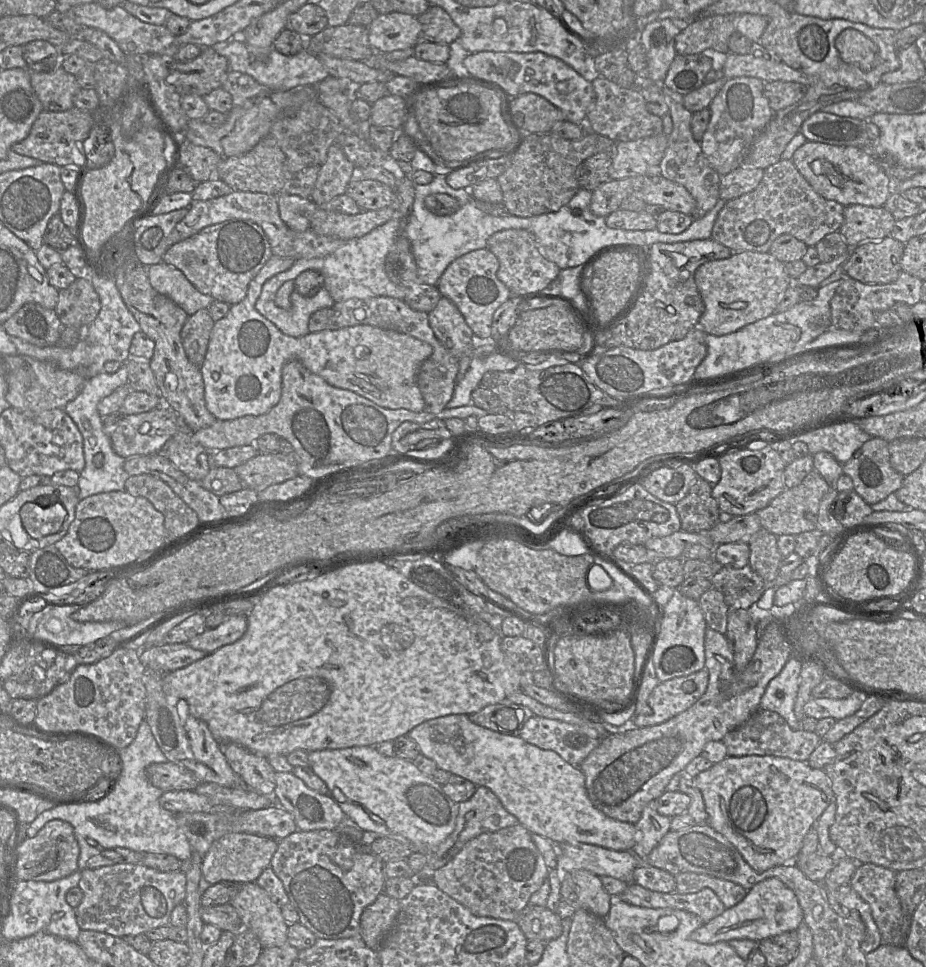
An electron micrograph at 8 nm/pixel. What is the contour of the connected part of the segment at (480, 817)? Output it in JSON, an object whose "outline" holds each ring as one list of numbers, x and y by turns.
{"outline":[[478,786,469,800,458,803,458,805,459,811,453,832,435,851,429,854,427,865,416,874,416,881,426,878,432,879,433,872,447,864,469,840,482,833,496,832,519,823,518,819,504,808,495,793,484,786]]}

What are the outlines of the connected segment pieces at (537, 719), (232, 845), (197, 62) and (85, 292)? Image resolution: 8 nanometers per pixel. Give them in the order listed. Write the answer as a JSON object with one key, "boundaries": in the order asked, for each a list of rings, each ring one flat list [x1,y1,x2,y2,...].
{"boundaries":[[[533,715,520,731,526,742,544,750,552,750,566,762,580,767,582,761,600,743,596,730,556,719]],[[246,833,224,835,212,843,203,857,202,875,210,884,225,880,239,883,255,882,263,870,270,866,271,859,278,847,278,841]],[[207,47,191,61,171,60,167,82,182,97,186,95,204,97,221,87,228,71,228,60,218,54,213,47]],[[77,275,66,289,59,290,55,312,63,327,86,329,97,317,101,303,87,276]]]}

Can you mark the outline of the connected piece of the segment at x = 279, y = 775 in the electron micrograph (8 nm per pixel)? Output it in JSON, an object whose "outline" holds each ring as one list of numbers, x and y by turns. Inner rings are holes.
{"outline":[[275,771,274,798,294,818,298,831,335,830,346,818,331,795,309,788,292,772]]}

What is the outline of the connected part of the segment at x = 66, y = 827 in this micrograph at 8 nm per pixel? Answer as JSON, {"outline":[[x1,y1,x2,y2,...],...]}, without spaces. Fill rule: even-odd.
{"outline":[[51,820,32,838,26,838,17,848,15,876,17,880,52,882,72,875,78,869,79,844,71,824]]}

